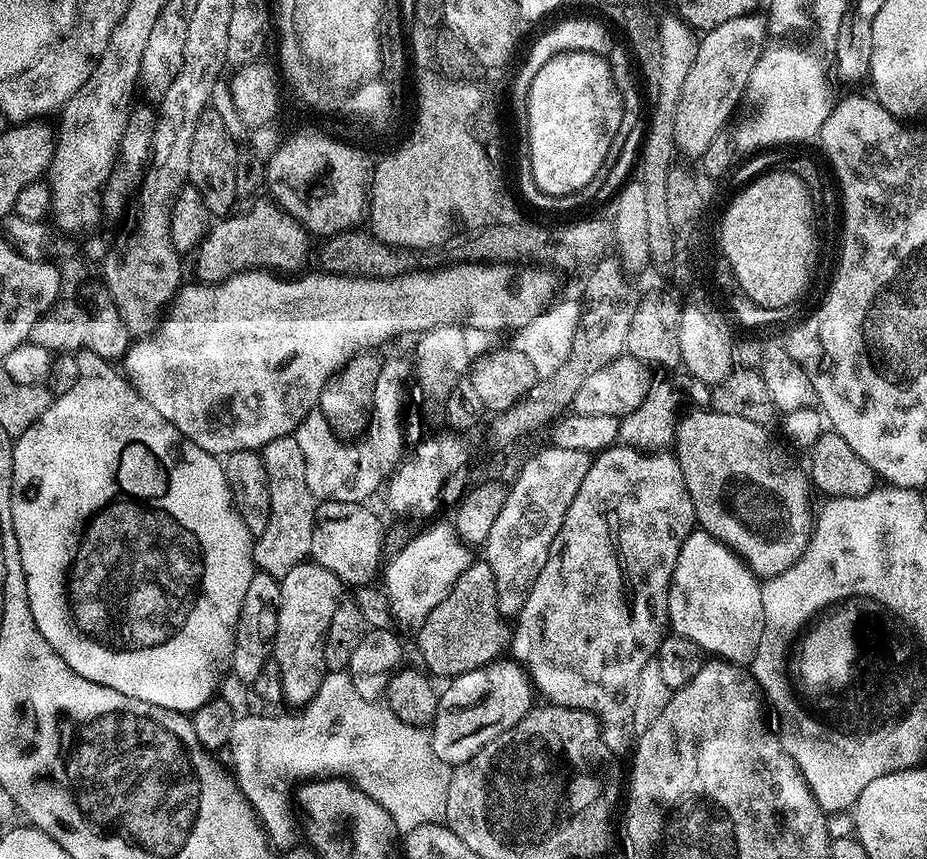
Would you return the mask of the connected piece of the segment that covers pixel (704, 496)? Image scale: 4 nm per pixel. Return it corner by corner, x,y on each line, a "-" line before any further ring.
692,410
679,417
676,422
676,438
674,441
674,455
676,461
680,463
682,478
686,482
686,490
690,490
690,498
694,502
696,511
697,525
703,531
709,532
716,540
731,548
748,566
756,573
757,577
767,578
777,576
785,572
796,559
804,553
808,539
812,537
812,526
814,523
814,504
808,501
808,492
810,493
810,480
803,471
796,469
796,464
772,441
772,436
768,433
769,429
758,422
749,422
747,418
737,418
735,414
722,414
711,410

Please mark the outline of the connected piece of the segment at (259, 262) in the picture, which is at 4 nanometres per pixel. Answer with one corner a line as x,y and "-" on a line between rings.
256,198
245,212
233,211
217,219
194,250
195,279
201,284
220,284
239,272
275,270
290,274
308,254
309,233
292,217
277,208
271,199

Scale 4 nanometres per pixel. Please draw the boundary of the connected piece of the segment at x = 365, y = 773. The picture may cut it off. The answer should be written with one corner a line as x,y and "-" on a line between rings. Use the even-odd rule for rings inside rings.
329,672
324,677
322,686
318,686
318,694
314,694
314,698
309,704
303,705
299,710
288,711
292,712
286,713
285,716
248,717
240,714
235,717
226,752
232,755
233,769
231,768
231,771
234,773
236,784
240,787
240,793
245,798
255,798
260,791
265,792
270,798
275,796
287,797
288,780
304,782
309,778
343,778
356,785
357,788
361,788
367,796
374,798
374,802
378,802
378,806
382,806
382,810
386,810
386,814
390,814
390,818
396,824
397,833
407,834
410,830
414,830
414,826
422,826
423,824
445,823
446,796
450,794
450,778
452,777
453,765
442,762
442,758
438,758
438,754
434,754
432,737
424,728
415,728
413,724
402,722
402,718
398,718
398,714
394,714
394,710
390,710
387,703
362,698
362,694
358,694
358,690
354,690
347,672

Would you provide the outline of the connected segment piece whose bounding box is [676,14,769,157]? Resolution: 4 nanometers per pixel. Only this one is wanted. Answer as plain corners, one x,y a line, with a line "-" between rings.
760,14
730,18
730,22
707,29
699,37
698,54
694,54
694,66
686,74
676,107
676,142
688,151
689,157
704,155
710,142
724,132
736,103
749,91
752,71
769,39
769,21
765,20

